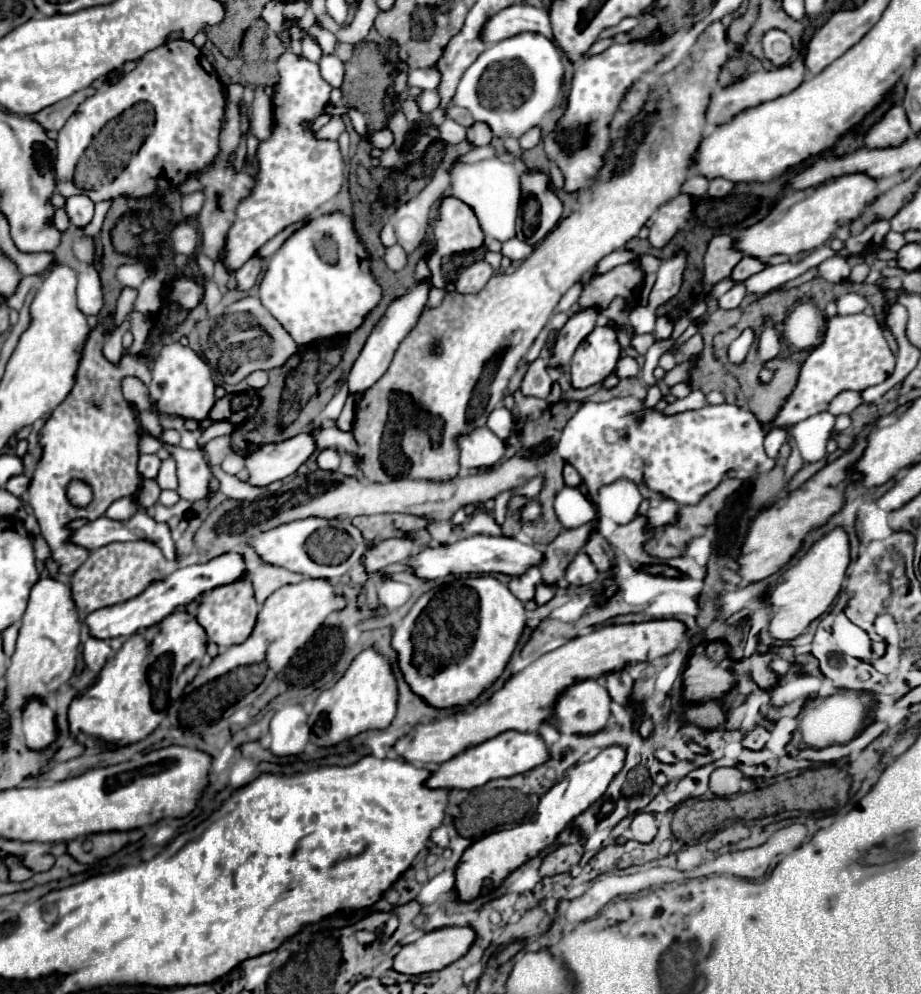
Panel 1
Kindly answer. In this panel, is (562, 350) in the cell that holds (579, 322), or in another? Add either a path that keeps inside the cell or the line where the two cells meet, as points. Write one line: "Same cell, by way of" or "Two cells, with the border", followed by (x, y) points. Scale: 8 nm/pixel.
Same cell, by way of (565, 350)

